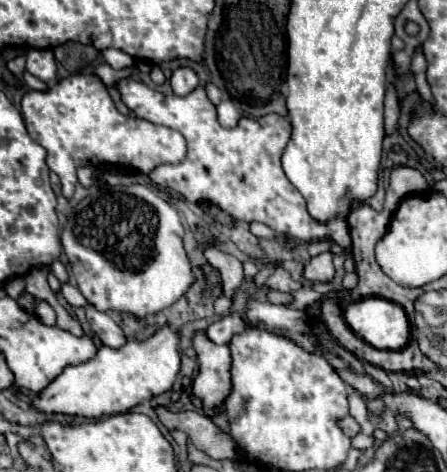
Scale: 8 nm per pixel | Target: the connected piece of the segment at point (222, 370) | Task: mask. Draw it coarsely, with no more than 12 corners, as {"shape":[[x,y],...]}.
{"shape":[[205,331],[193,333],[199,373],[193,395],[203,413],[223,411],[231,355]]}

